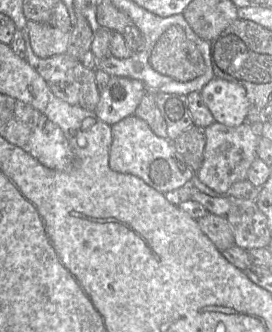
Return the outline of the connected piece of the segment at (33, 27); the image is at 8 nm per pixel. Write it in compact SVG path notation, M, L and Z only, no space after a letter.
M27 20L24 31L29 36L33 52L40 58L67 52L71 31L30 20Z

